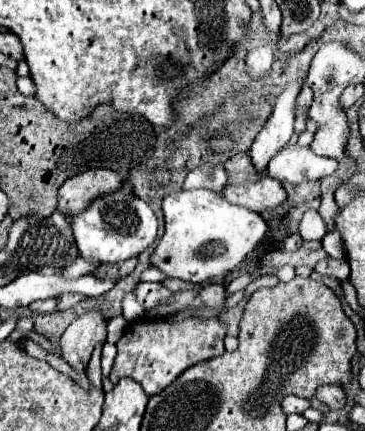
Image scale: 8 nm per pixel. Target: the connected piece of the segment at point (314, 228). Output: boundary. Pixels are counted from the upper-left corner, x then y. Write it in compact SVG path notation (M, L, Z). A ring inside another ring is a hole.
M310 209L310 211L306 211L304 217L302 217L302 221L300 221L300 225L298 225L298 233L300 233L302 239L306 239L306 241L312 241L312 239L318 239L318 241L320 241L320 239L326 235L326 223L322 221L322 217L320 217L318 211Z

